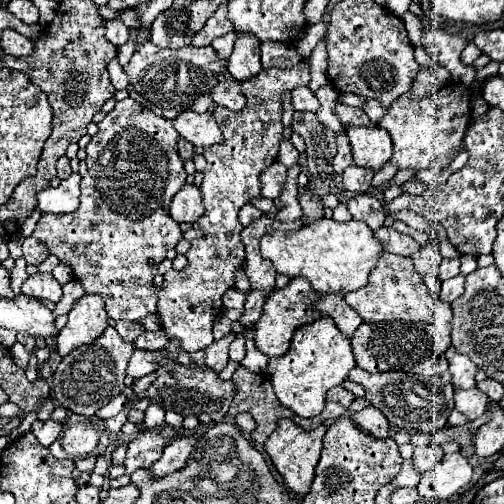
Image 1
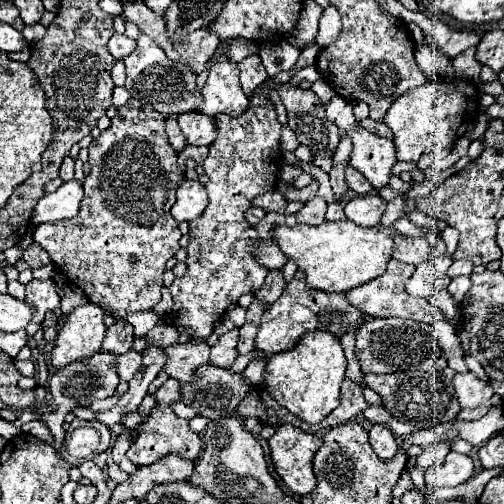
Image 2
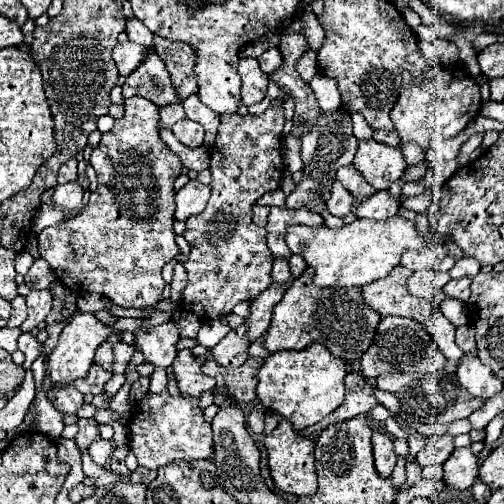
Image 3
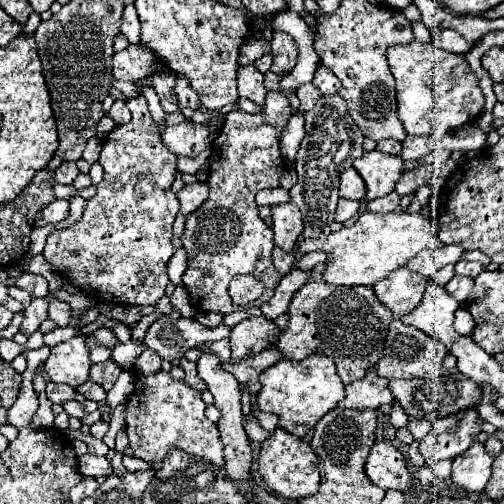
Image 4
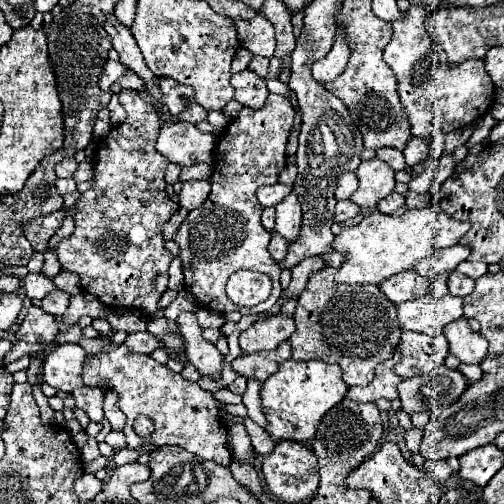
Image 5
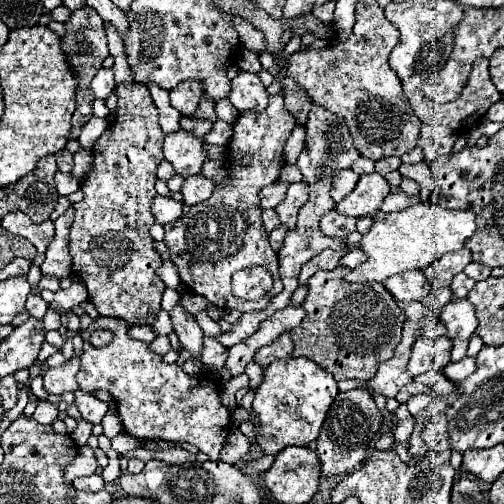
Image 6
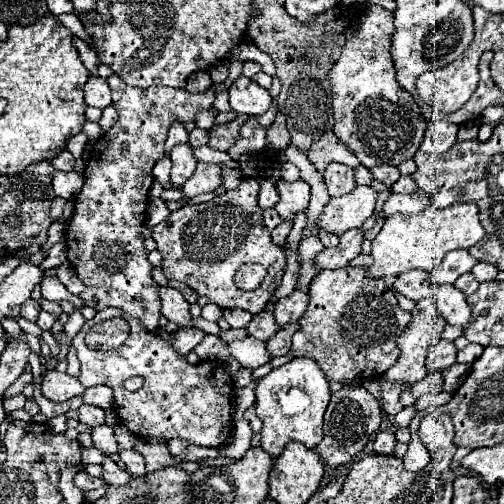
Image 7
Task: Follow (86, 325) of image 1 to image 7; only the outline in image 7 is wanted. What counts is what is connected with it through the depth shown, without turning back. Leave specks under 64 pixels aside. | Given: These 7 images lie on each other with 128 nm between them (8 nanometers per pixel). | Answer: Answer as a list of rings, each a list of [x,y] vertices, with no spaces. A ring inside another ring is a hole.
[[[48,370],[42,376],[42,394],[52,402],[64,402],[72,396],[80,396],[84,392],[84,386],[78,382],[76,376],[70,376],[66,372]]]

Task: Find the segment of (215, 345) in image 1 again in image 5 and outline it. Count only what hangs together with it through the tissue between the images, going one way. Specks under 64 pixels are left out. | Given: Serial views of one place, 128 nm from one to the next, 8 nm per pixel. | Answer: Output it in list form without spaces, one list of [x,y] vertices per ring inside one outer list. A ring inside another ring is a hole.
[[[276,314],[268,320],[254,322],[248,330],[240,334],[240,348],[242,352],[260,352],[260,350],[274,350],[280,342],[288,340],[294,332],[294,318]]]

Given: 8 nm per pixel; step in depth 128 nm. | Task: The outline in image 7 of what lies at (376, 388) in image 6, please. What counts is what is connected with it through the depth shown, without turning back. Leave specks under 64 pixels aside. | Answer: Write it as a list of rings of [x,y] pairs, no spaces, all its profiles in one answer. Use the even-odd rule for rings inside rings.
[[[436,296],[432,298],[424,298],[420,302],[416,302],[416,308],[410,312],[412,314],[412,322],[406,326],[406,330],[400,334],[398,338],[398,348],[400,348],[400,358],[394,364],[394,368],[388,368],[380,378],[382,380],[392,380],[392,382],[400,382],[400,384],[412,384],[418,382],[420,378],[426,376],[426,366],[424,366],[424,358],[426,358],[426,350],[430,346],[432,340],[440,338],[446,320],[440,316],[438,308],[436,308]]]

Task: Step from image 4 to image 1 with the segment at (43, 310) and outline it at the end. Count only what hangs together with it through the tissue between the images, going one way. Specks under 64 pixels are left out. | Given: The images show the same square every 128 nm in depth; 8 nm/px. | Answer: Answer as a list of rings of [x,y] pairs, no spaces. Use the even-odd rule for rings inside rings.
[[[36,272],[36,274],[28,276],[28,280],[22,284],[22,292],[26,296],[46,298],[50,302],[58,302],[60,296],[62,296],[62,286],[60,286],[60,282],[52,274]]]

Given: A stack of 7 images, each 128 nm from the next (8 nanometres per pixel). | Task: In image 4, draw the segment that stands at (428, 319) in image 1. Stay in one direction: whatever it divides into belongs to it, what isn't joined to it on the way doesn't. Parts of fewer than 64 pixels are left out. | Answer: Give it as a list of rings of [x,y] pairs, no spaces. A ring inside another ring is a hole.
[[[408,268],[394,270],[388,278],[374,284],[376,298],[394,314],[404,316],[420,304],[426,280]]]

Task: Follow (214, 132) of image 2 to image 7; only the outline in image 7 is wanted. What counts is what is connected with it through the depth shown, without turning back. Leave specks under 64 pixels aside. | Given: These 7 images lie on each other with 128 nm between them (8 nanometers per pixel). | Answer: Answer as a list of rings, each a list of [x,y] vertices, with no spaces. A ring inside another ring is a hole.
[[[180,144],[180,146],[172,148],[170,160],[172,160],[170,182],[174,182],[176,186],[182,186],[194,174],[194,168],[196,168],[198,160],[194,158],[194,152],[188,144]]]

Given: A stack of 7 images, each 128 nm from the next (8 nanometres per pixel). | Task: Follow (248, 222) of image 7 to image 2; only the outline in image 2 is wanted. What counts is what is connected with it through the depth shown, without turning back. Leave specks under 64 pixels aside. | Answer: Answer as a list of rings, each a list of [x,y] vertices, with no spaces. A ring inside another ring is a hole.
[[[272,102],[250,106],[238,118],[216,114],[214,120],[218,126],[218,138],[202,162],[204,172],[210,178],[206,184],[208,206],[200,218],[190,222],[188,272],[174,278],[170,284],[174,306],[166,314],[166,320],[174,324],[180,334],[188,334],[196,344],[208,340],[214,324],[224,316],[232,302],[244,292],[256,292],[268,276],[268,270],[252,256],[258,234],[244,220],[244,212],[252,206],[254,196],[276,186],[276,176],[282,166],[278,144],[282,124],[276,120],[276,108]]]

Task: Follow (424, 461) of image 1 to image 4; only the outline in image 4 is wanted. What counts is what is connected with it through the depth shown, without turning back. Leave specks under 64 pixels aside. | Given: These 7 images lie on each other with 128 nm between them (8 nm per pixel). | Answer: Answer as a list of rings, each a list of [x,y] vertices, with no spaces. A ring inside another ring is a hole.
[[[474,408],[460,410],[452,416],[434,422],[428,436],[420,442],[420,454],[424,460],[452,460],[474,444],[478,414]]]

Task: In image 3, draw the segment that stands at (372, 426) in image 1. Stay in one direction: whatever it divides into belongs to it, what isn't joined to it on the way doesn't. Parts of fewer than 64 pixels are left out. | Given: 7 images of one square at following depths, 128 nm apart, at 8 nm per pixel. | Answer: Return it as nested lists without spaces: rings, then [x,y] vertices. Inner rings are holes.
[[[374,432],[372,434],[372,446],[374,446],[374,466],[382,476],[390,476],[392,468],[396,464],[394,444],[388,434]]]

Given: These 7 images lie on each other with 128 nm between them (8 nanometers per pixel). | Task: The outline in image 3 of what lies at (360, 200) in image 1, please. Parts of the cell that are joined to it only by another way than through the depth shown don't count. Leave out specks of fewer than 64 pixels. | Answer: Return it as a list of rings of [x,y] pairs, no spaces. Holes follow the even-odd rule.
[[[386,190],[372,194],[364,202],[358,204],[354,210],[356,218],[370,218],[370,220],[386,220],[390,216],[396,216],[398,212],[398,200],[392,198]]]

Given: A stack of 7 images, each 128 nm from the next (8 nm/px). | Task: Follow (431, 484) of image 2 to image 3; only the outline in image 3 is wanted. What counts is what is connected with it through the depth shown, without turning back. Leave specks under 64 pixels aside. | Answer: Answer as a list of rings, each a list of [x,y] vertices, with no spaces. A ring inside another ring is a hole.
[[[456,448],[444,464],[444,482],[458,490],[466,490],[474,484],[478,474],[478,458],[470,448]]]

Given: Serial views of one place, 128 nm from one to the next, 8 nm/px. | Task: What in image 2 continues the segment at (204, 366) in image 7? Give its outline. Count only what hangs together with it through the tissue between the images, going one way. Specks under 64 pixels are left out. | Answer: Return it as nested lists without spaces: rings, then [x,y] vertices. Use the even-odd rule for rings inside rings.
[[[156,404],[148,422],[144,424],[142,432],[138,434],[136,442],[132,442],[132,446],[128,448],[126,458],[136,466],[148,466],[148,464],[154,464],[156,460],[160,460],[162,456],[166,456],[170,452],[178,452],[184,458],[196,460],[200,456],[200,450],[202,450],[200,434],[196,434],[188,428],[188,420],[182,420],[182,418],[174,416],[170,404]]]

